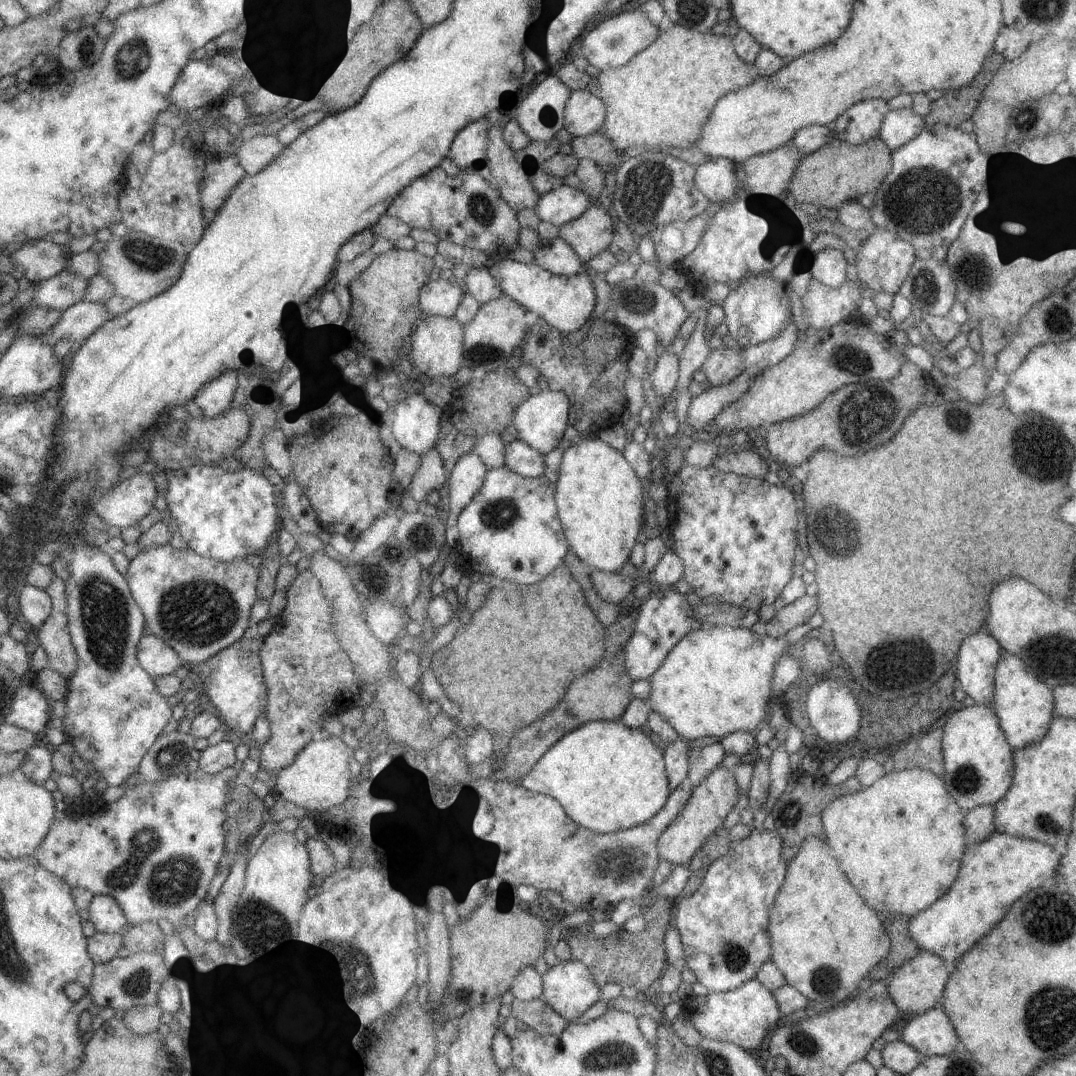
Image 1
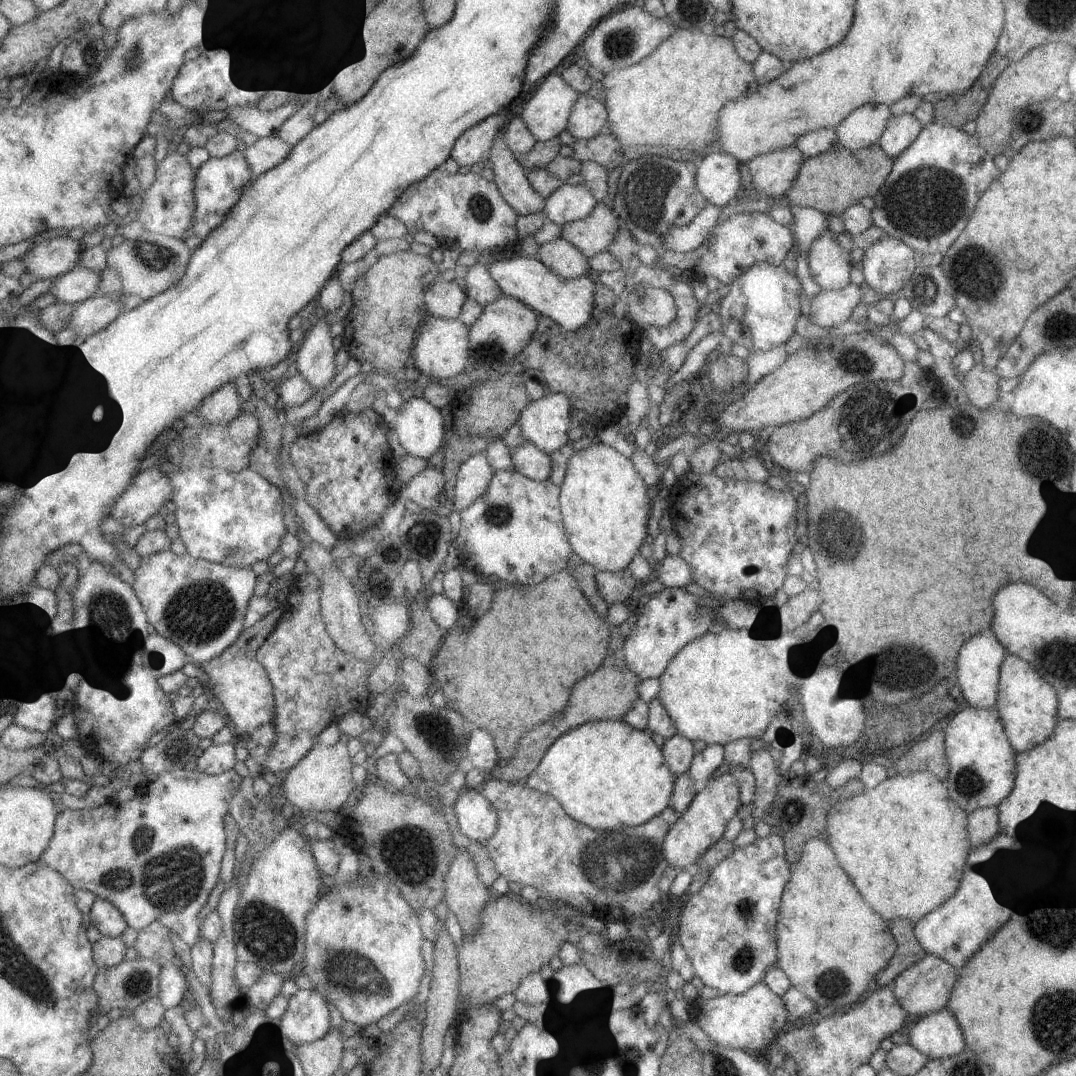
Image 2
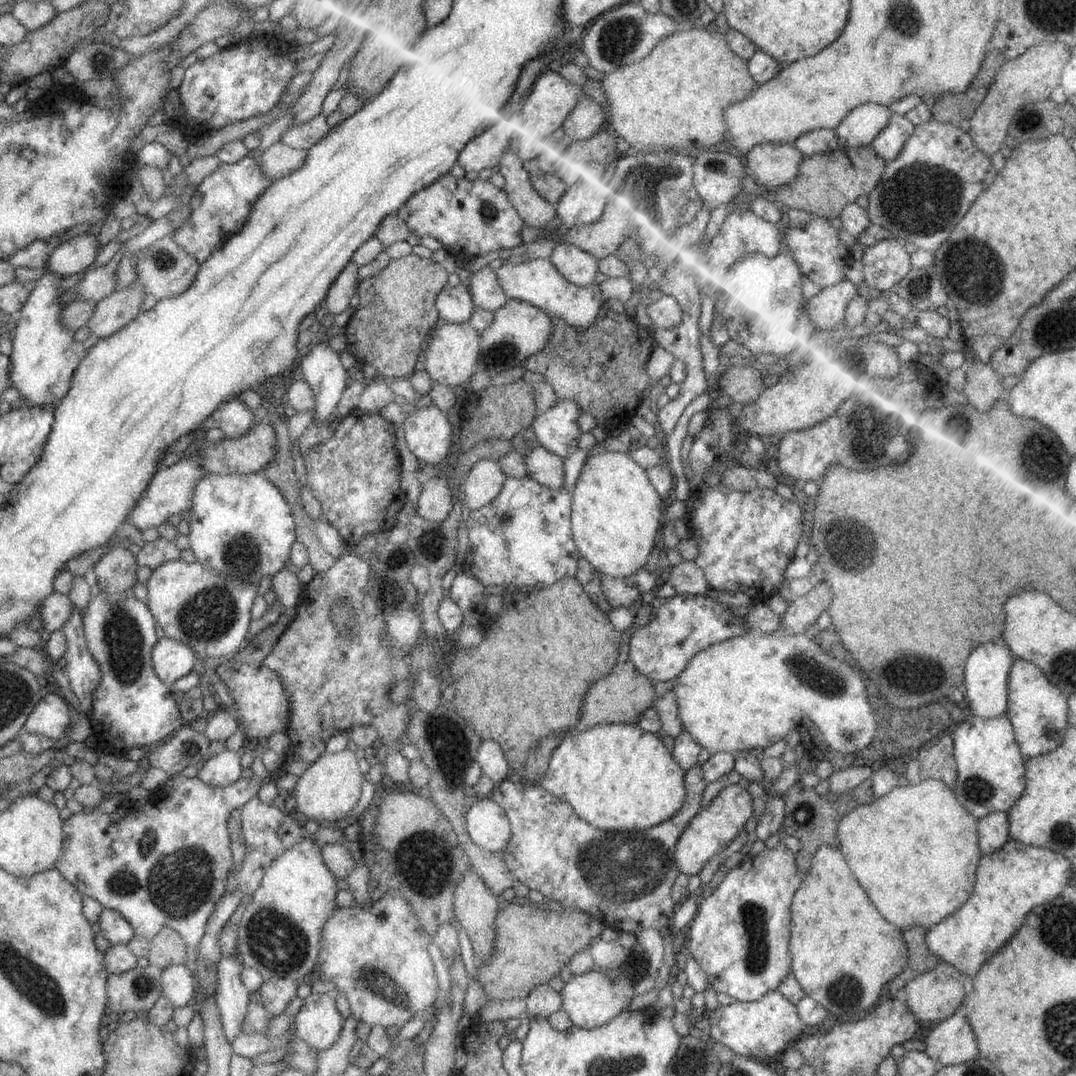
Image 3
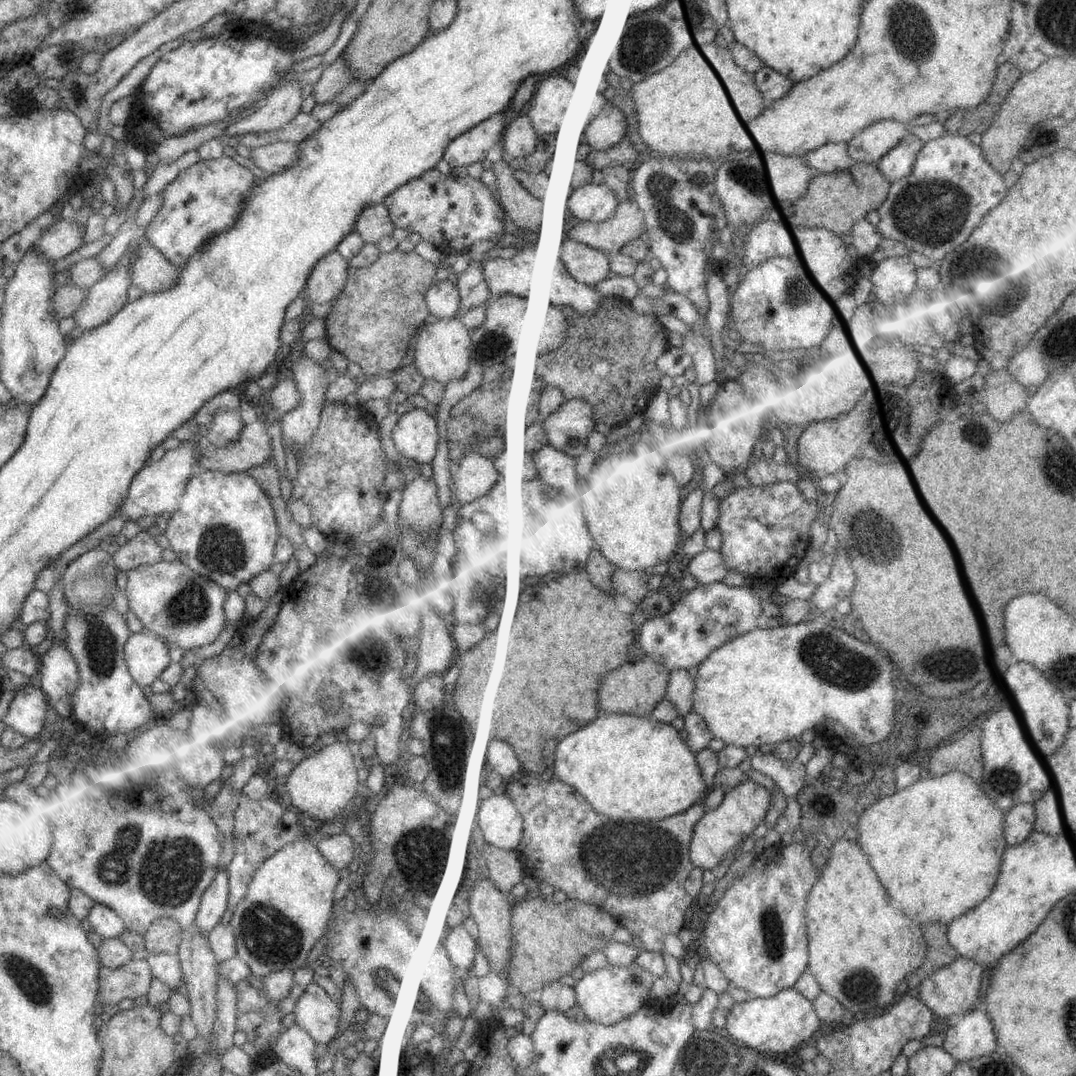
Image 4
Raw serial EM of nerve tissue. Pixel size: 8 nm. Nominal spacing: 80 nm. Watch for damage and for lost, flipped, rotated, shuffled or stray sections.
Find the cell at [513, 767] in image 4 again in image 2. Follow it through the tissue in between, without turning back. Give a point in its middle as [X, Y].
[480, 748]

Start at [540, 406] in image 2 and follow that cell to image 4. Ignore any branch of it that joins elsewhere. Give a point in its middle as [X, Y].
[567, 428]

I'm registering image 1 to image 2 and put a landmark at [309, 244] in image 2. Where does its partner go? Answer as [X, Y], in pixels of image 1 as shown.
[309, 244]

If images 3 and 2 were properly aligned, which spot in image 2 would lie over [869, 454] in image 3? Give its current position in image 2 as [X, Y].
[863, 450]

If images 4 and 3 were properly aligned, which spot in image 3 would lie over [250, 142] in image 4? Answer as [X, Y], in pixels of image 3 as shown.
[274, 147]

